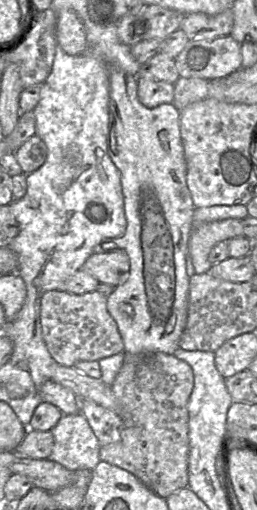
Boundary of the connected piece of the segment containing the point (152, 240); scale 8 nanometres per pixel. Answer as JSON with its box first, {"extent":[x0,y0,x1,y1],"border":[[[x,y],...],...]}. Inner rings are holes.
{"extent":[96,65,194,355],"border":[[[107,65],[109,75],[108,153],[121,174],[127,221],[123,236],[105,239],[96,251],[124,250],[130,260],[127,280],[107,297],[107,310],[124,342],[125,355],[173,354],[185,329],[190,277],[186,272],[188,240],[193,229],[194,204],[186,183],[186,160],[180,136],[180,111],[172,103],[145,107],[138,98],[138,79],[117,65]]]}

